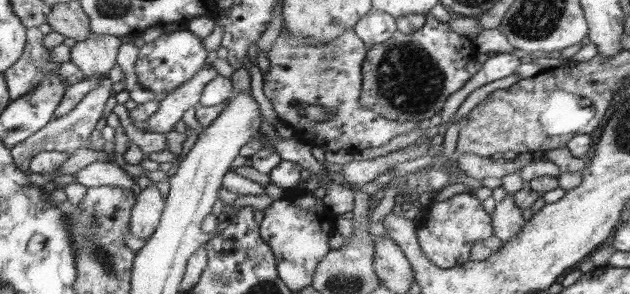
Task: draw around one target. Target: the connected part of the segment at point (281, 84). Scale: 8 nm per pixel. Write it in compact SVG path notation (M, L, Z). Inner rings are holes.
M283 27L281 34L267 53L270 70L263 76L263 92L273 105L279 120L293 130L293 136L296 139L310 144L312 147L321 146L325 151L351 151L354 154L365 148L377 148L377 146L388 143L395 136L407 134L425 126L425 123L387 120L374 110L363 109L360 100L364 83L362 64L366 61L368 53L369 47L362 41L362 37L351 28L329 43L315 43L311 39L293 36L288 32L288 28ZM303 106L325 106L327 110L333 112L333 115L325 121L311 121L299 115L299 108L303 108Z

